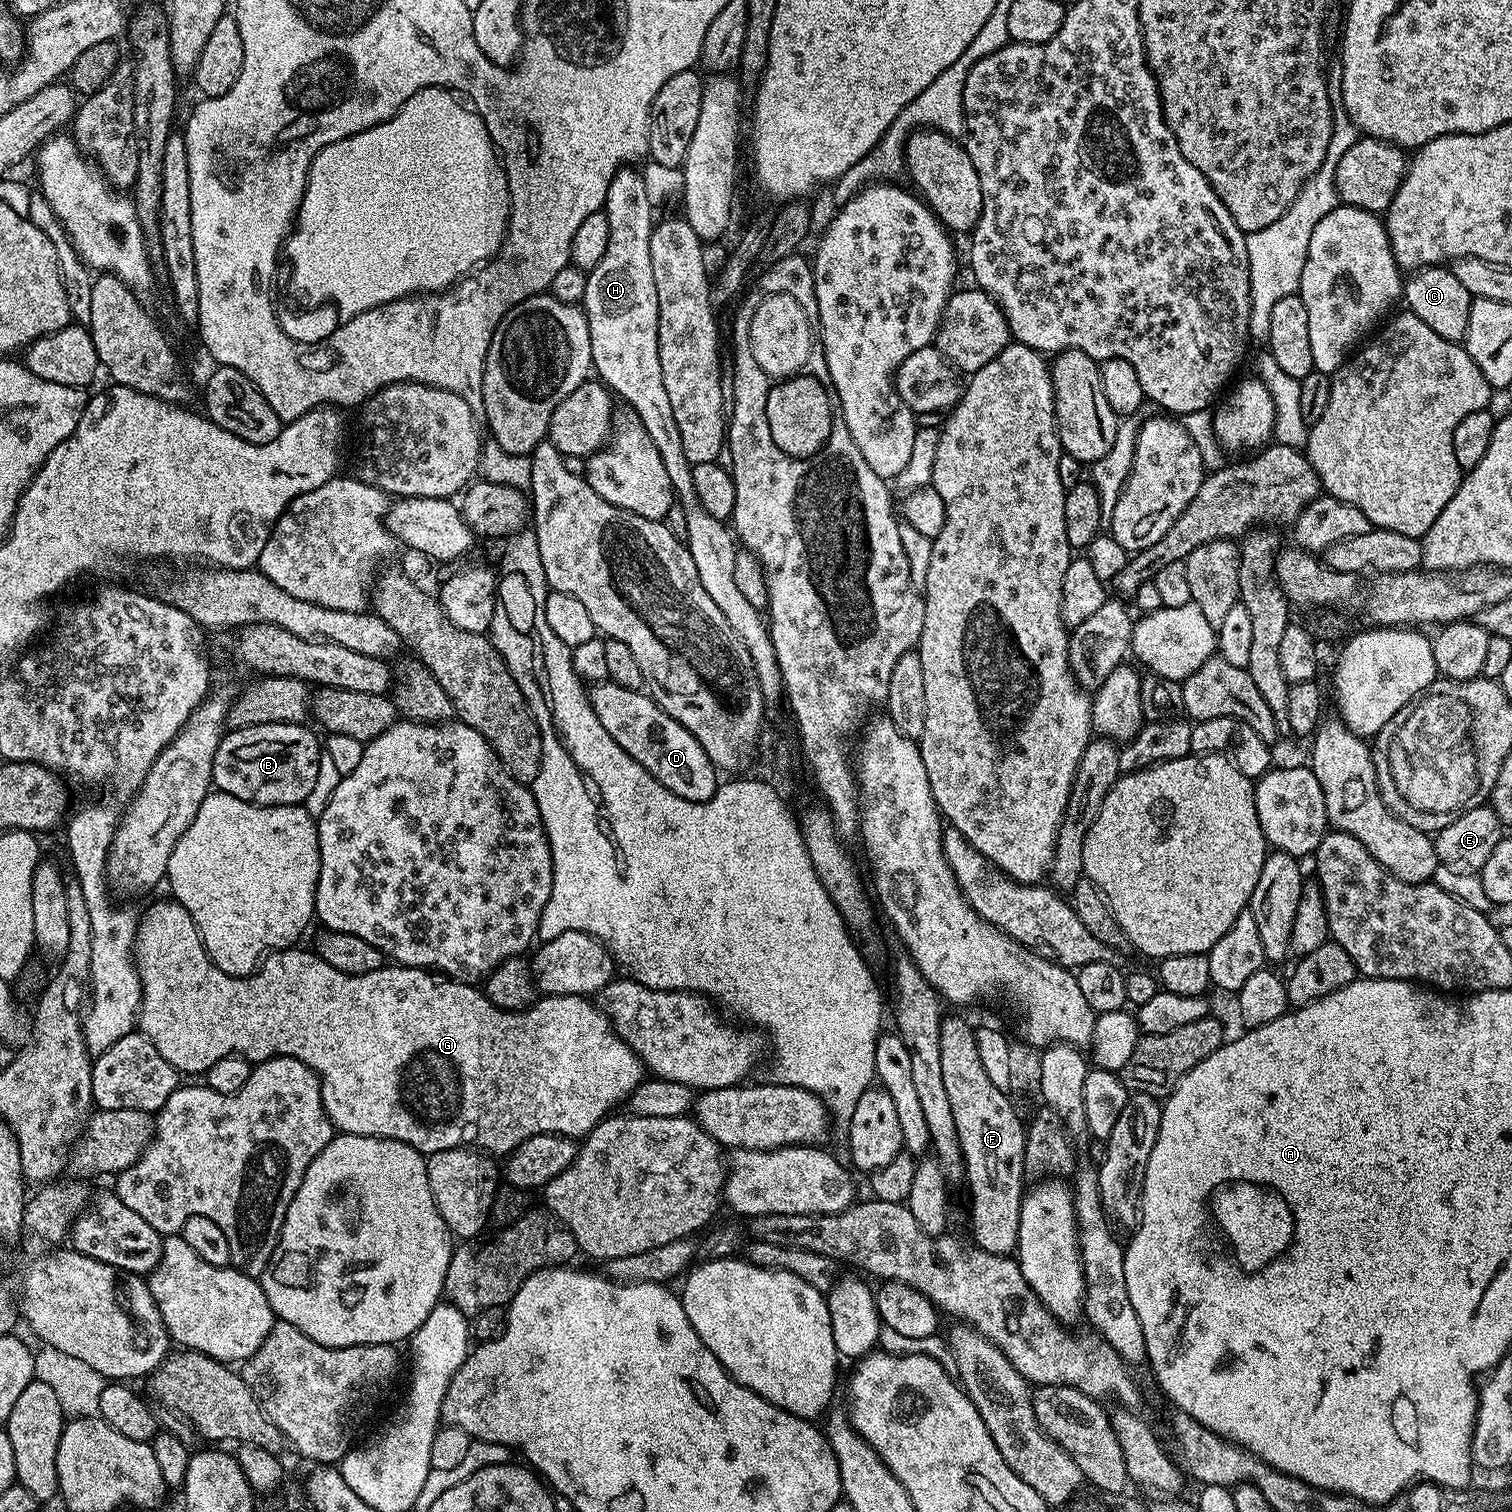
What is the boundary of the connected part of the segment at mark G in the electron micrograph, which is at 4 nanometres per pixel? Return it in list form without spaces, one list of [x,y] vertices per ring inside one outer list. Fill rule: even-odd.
[[[171,898],[156,900],[147,911],[143,911],[136,931],[136,969],[140,971],[142,986],[139,1031],[148,1036],[150,1042],[154,1042],[158,1054],[162,1054],[162,1058],[166,1058],[166,1062],[170,1062],[177,1073],[207,1073],[208,1068],[218,1062],[218,1058],[227,1056],[242,1056],[253,1062],[269,1060],[275,1056],[293,1056],[310,1066],[310,1070],[314,1070],[320,1077],[322,1104],[332,1120],[333,1129],[341,1133],[406,1142],[414,1146],[414,1150],[425,1154],[459,1148],[461,1145],[475,1145],[477,1149],[488,1154],[508,1154],[522,1142],[538,1134],[551,1132],[557,1136],[583,1138],[592,1131],[594,1125],[599,1124],[615,1109],[612,1107],[619,1100],[620,1103],[627,1101],[630,1093],[646,1080],[646,1069],[640,1057],[634,1054],[634,1050],[630,1050],[630,1046],[626,1046],[624,1039],[613,1030],[608,1015],[601,1007],[596,1005],[595,1008],[591,999],[583,996],[544,996],[537,999],[525,1012],[503,1012],[484,997],[479,987],[453,980],[443,974],[433,975],[423,968],[403,966],[385,966],[370,970],[370,974],[342,974],[342,970],[334,970],[334,966],[317,956],[315,951],[303,952],[300,946],[282,948],[279,952],[265,955],[259,969],[250,976],[227,976],[222,970],[218,970],[218,966],[214,966],[214,962],[206,954],[200,929],[196,927],[194,918],[190,918],[188,911]]]

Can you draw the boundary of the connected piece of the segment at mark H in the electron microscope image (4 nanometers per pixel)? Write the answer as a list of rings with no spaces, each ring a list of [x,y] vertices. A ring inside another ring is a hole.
[[[632,166],[618,169],[614,178],[610,178],[610,190],[606,190],[606,202],[602,210],[606,214],[606,222],[610,222],[610,240],[606,242],[606,254],[602,254],[602,262],[598,262],[598,266],[594,266],[588,273],[586,294],[582,301],[584,317],[590,330],[595,375],[609,392],[624,399],[623,403],[639,418],[657,447],[666,474],[669,475],[673,495],[684,509],[688,529],[685,544],[694,559],[694,566],[697,566],[699,581],[718,610],[725,615],[730,628],[746,646],[765,705],[781,703],[784,683],[767,621],[763,613],[746,600],[734,581],[738,553],[735,535],[725,521],[710,515],[698,498],[694,487],[693,465],[682,450],[681,434],[674,419],[670,398],[667,397],[661,359],[658,358],[658,294],[650,259],[654,207],[646,195],[642,171]]]

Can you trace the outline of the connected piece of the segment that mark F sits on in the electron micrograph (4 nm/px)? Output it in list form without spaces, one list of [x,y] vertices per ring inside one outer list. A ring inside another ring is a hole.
[[[949,1015],[942,1022],[942,1078],[946,1085],[946,1095],[950,1097],[950,1107],[954,1110],[954,1126],[958,1126],[958,1142],[962,1142],[962,1154],[964,1155],[964,1180],[968,1184],[968,1200],[972,1205],[968,1208],[968,1224],[972,1227],[971,1243],[977,1248],[986,1250],[990,1254],[998,1256],[1007,1256],[1015,1253],[1016,1243],[1018,1242],[1018,1222],[1020,1221],[1020,1211],[1022,1210],[1022,1202],[1026,1191],[1026,1173],[1024,1170],[1024,1137],[1026,1135],[1025,1121],[1020,1121],[1020,1116],[1016,1113],[1016,1108],[1012,1105],[1011,1095],[1008,1092],[998,1090],[998,1086],[994,1086],[994,1082],[990,1082],[990,1077],[986,1074],[986,1069],[982,1067],[982,1062],[978,1058],[978,1042],[973,1025],[968,1025],[966,1021],[959,1020],[958,1017]]]

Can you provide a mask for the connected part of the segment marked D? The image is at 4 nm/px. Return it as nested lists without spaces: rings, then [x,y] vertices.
[[[601,682],[589,689],[589,704],[598,715],[603,729],[618,746],[630,754],[632,760],[649,772],[654,779],[662,782],[666,790],[701,804],[716,793],[718,770],[710,762],[706,750],[670,714],[658,707],[651,695],[643,691],[626,690],[611,682]]]

